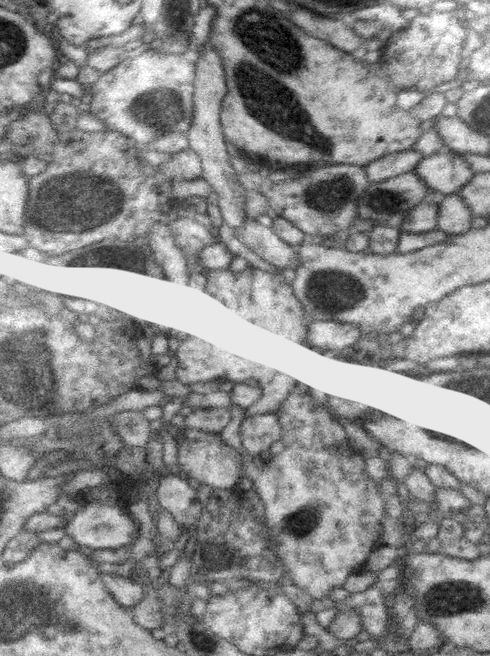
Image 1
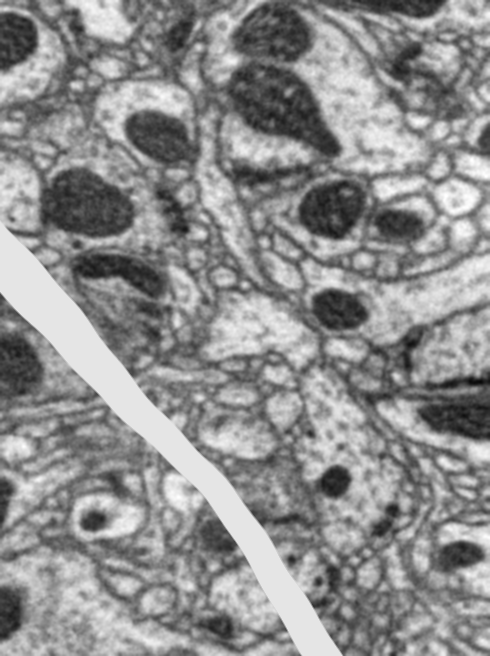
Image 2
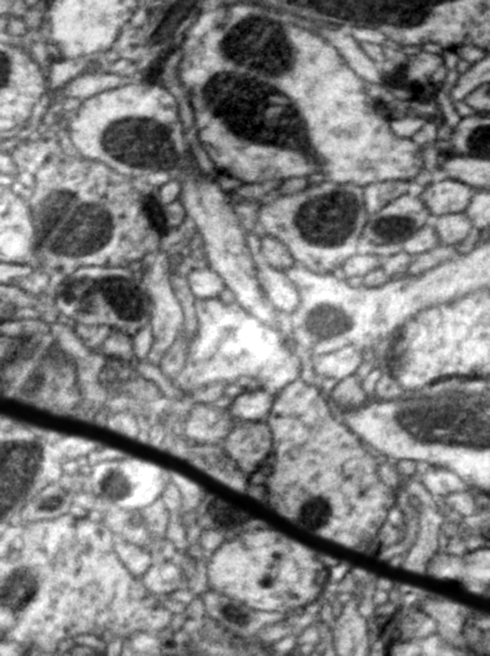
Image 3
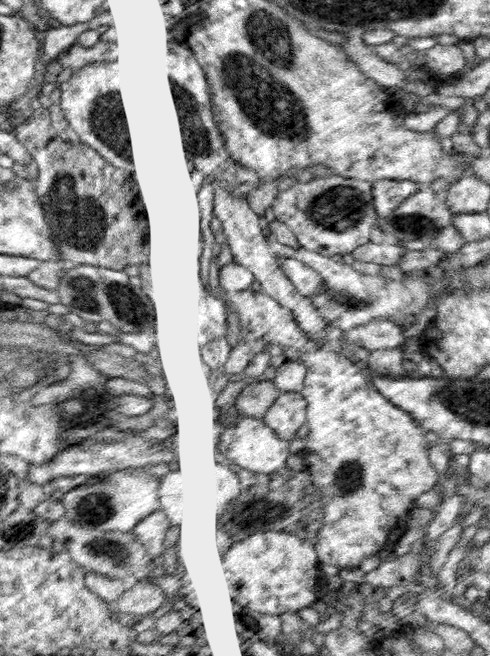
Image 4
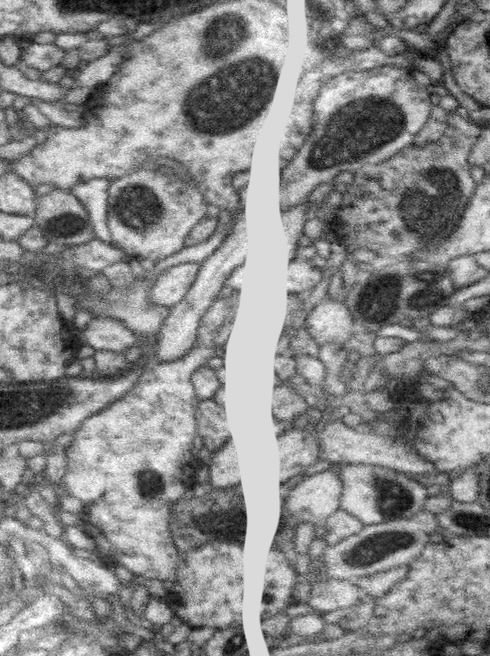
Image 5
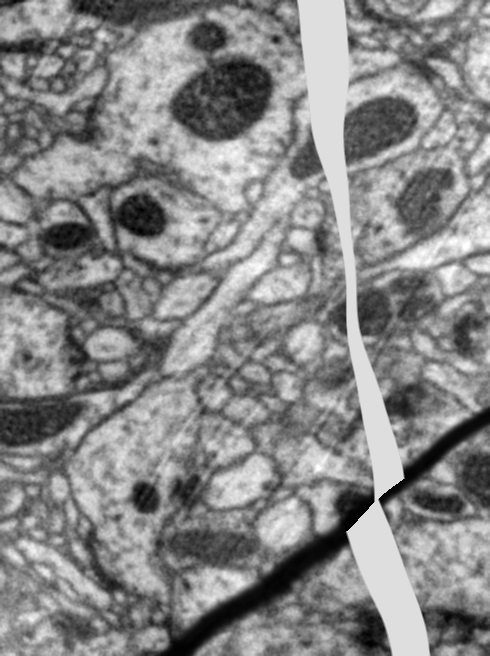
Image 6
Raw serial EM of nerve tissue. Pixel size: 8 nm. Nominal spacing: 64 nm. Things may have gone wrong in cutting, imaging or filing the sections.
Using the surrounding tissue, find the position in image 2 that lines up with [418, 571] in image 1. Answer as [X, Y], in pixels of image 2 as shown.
[428, 533]

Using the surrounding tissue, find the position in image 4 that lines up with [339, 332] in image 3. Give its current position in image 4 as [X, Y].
[362, 310]

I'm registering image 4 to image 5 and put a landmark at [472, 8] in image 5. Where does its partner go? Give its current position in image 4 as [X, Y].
[12, 4]

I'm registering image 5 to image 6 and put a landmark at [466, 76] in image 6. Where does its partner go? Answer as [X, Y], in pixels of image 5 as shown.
[453, 73]

